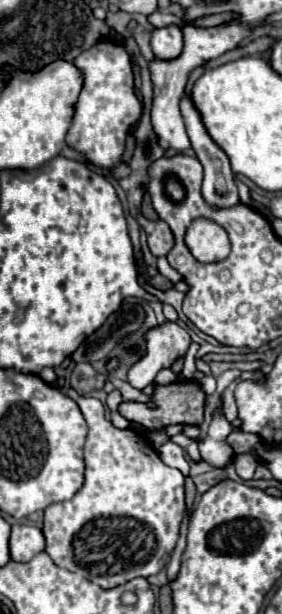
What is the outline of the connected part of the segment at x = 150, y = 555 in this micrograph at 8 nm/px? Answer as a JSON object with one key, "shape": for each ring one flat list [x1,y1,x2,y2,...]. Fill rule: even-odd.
{"shape":[[70,387,62,391,78,403,88,425,88,437,84,445,86,473,84,485,72,499,54,503,44,511,42,531,46,535,46,553,58,567,72,571,102,589,124,585,136,577,156,575,170,561,180,535,180,523,184,515,184,475,178,469,164,465,154,447,144,437,132,429,116,429,106,419,104,405,98,399,82,397]]}

